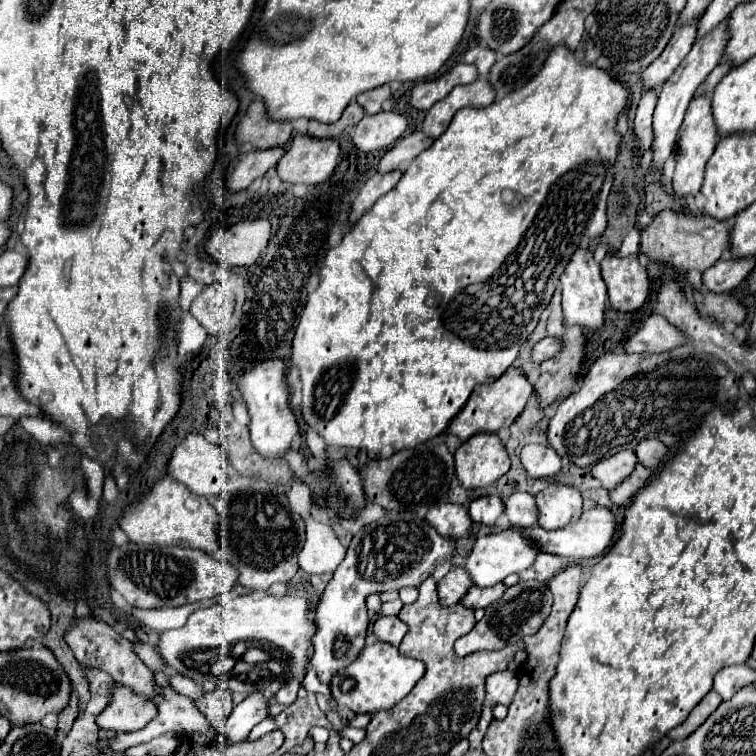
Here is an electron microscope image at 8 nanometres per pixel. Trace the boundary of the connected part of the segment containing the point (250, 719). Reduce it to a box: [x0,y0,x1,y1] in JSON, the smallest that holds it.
[226,694,268,742]

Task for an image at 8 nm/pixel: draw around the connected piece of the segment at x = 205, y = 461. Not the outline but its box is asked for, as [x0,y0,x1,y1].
[168,434,232,496]

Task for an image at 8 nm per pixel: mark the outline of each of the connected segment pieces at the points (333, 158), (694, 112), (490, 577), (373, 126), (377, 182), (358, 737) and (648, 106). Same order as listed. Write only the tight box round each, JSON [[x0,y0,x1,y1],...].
[[276,136,340,184],[672,98,716,198],[464,526,538,586],[352,112,408,150],[348,170,400,226],[340,726,366,744],[634,92,656,154]]

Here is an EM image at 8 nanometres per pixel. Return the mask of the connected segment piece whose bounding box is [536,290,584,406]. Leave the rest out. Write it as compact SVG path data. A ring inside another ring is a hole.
M556 290L554 298L552 298L552 314L548 318L548 334L558 338L562 342L562 350L540 364L540 378L536 382L538 388L538 398L542 402L542 406L550 406L556 400L572 394L572 390L578 384L578 374L580 374L580 366L582 366L582 356L584 356L584 334L580 332L580 328L564 328L562 326L562 308L560 308L560 290Z

